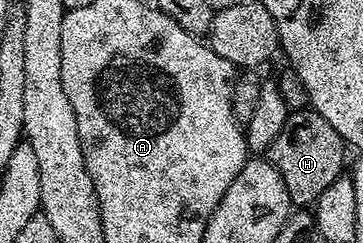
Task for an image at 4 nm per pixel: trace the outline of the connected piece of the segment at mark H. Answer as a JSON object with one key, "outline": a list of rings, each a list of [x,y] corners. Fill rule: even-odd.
{"outline":[[[307,107],[291,112],[286,118],[280,135],[269,147],[268,159],[280,171],[280,179],[284,179],[284,187],[288,187],[290,204],[294,207],[310,207],[315,201],[332,187],[337,177],[343,176],[342,160],[346,157],[347,142],[324,119],[324,115],[314,112],[313,108]]]}

